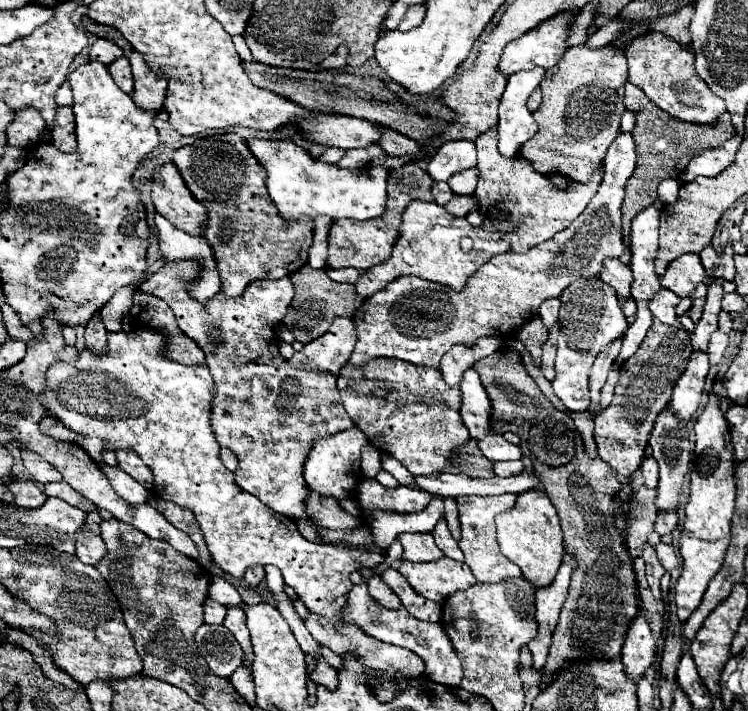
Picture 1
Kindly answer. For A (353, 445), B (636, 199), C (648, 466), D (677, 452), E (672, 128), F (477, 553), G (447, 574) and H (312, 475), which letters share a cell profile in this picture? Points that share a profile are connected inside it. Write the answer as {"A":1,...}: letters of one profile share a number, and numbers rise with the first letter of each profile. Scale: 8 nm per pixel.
{"A":1,"B":2,"C":3,"D":4,"E":2,"F":5,"G":6,"H":1}

